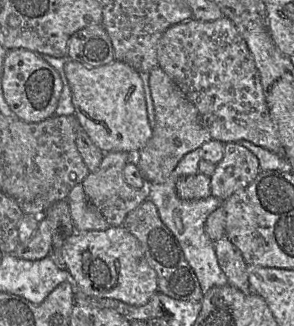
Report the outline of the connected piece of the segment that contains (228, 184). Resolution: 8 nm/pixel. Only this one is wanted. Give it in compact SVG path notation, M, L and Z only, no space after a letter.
M225 143L223 158L210 177L211 195L225 201L249 185L260 171L258 158L250 150L239 143Z

